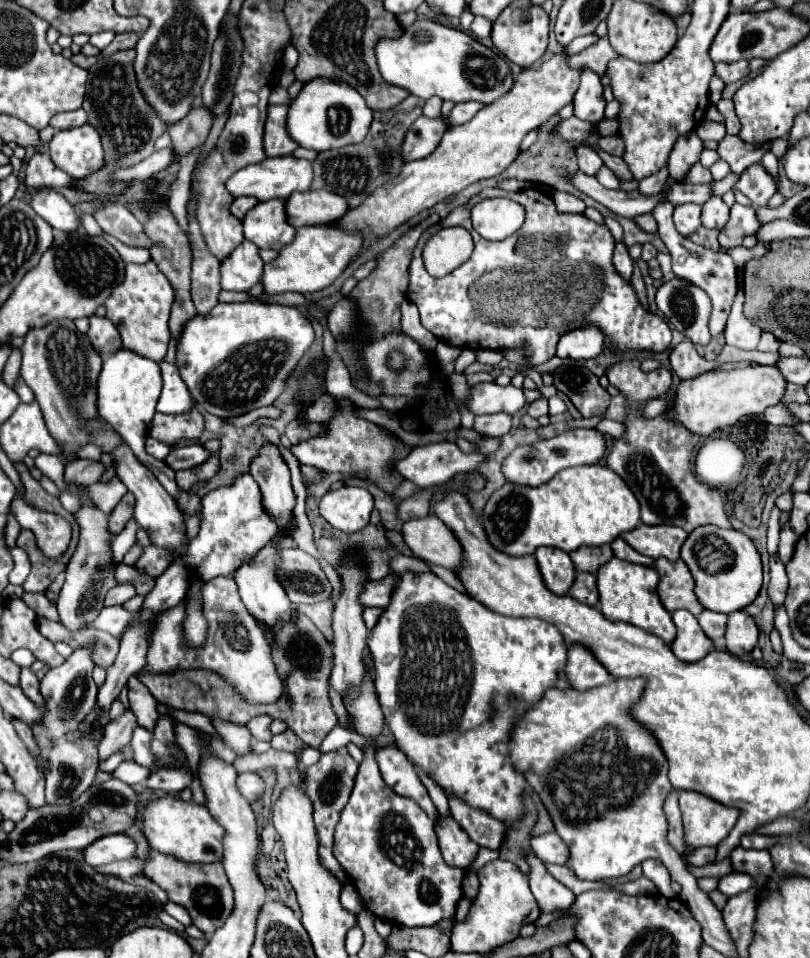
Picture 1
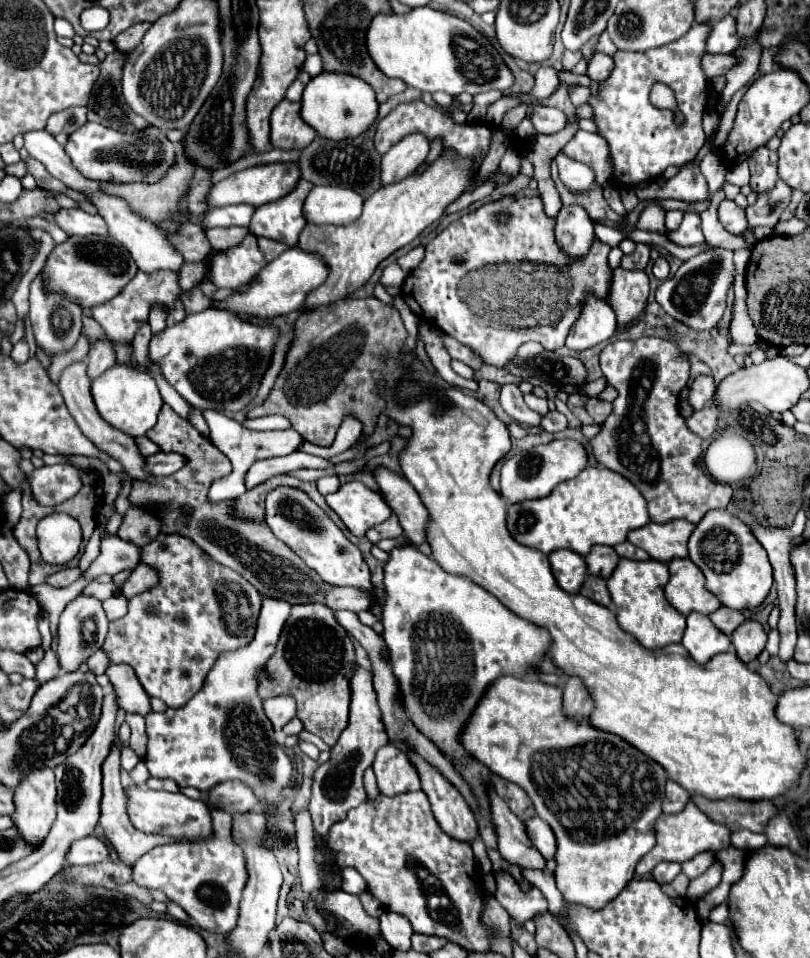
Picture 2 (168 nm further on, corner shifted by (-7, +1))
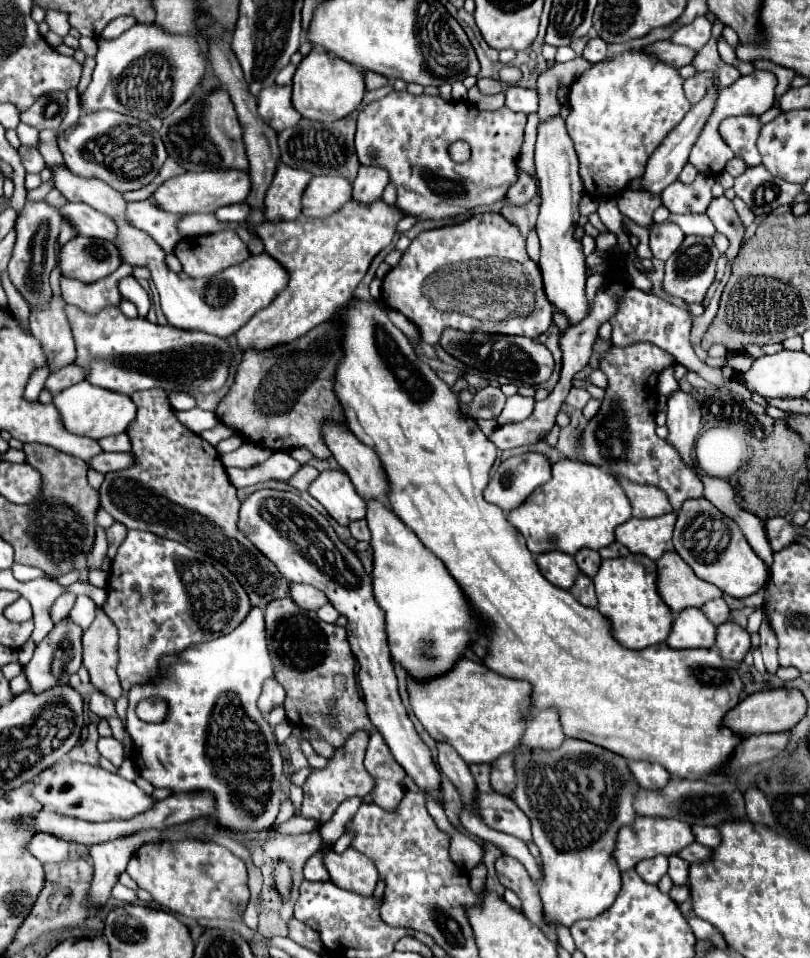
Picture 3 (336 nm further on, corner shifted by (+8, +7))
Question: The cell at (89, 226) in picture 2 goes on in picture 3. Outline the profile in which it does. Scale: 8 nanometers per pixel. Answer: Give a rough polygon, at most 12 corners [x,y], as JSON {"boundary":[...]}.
{"boundary":[[66,203],[60,215],[76,235],[108,241],[112,219],[84,203]]}

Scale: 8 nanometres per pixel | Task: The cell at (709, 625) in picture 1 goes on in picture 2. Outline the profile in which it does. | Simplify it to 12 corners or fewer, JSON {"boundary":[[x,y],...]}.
{"boundary":[[721,607],[709,615],[717,629],[731,635],[743,621],[741,611]]}

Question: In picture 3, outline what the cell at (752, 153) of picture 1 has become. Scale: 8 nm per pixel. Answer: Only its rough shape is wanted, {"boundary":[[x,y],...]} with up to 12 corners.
{"boundary":[[706,213],[672,215],[686,235],[712,237]]}

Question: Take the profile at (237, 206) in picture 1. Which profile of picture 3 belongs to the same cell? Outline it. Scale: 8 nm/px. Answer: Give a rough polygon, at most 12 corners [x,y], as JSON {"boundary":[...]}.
{"boundary":[[152,199],[128,203],[128,219],[166,251],[178,243],[178,221]]}

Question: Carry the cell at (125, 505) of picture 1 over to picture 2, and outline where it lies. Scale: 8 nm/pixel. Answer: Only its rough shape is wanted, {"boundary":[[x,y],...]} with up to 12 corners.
{"boundary":[[129,507],[117,535],[143,547],[159,535],[157,517]]}

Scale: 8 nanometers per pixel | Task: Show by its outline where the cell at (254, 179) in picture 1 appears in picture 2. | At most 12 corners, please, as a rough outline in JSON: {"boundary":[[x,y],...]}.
{"boundary":[[297,163],[237,171],[207,193],[209,207],[261,207],[295,189]]}

